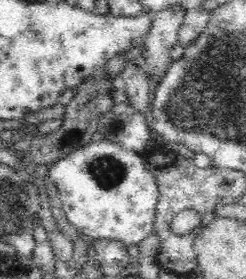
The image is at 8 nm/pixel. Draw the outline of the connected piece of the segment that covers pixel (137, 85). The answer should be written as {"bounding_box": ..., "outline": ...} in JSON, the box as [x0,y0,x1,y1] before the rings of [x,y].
{"bounding_box":[122,61,152,113],"outline":[[[128,61],[122,71],[122,77],[127,91],[127,102],[140,113],[144,113],[148,107],[150,108],[150,101],[152,101],[147,73]]]}

